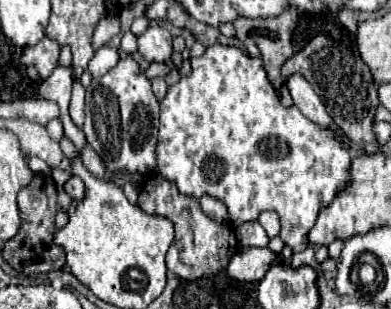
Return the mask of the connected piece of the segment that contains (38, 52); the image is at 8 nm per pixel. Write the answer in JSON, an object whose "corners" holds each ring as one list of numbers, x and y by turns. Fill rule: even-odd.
{"corners":[[44,38,40,40,36,46,26,48,20,56,20,62,26,66,36,66,40,78,48,78,52,74,52,70,58,64,58,54,60,54,60,46,58,42,54,42,52,38]]}

